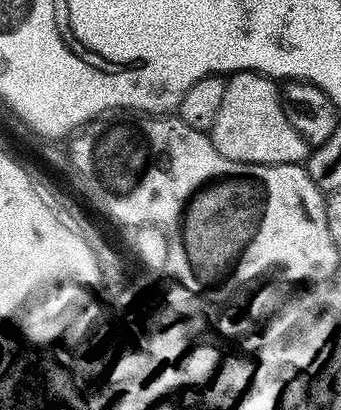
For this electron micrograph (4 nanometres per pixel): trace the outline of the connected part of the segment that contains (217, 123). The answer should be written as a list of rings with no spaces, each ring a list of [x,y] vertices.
[[[234,73],[227,78],[227,82],[226,96],[222,99],[218,119],[214,119],[214,127],[210,131],[214,147],[218,147],[226,159],[247,165],[294,165],[303,162],[310,152],[310,146],[298,135],[298,131],[294,131],[284,110],[277,82],[271,77],[263,77],[261,73]]]

